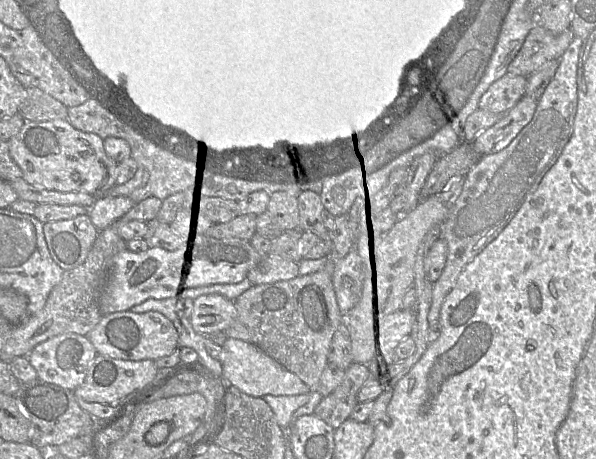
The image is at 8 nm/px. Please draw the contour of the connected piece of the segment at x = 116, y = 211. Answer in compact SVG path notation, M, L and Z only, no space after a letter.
M104 195L96 198L88 215L94 226L101 231L119 221L134 205L129 197Z

